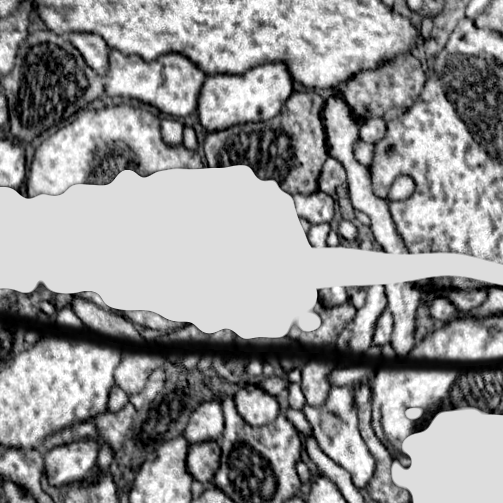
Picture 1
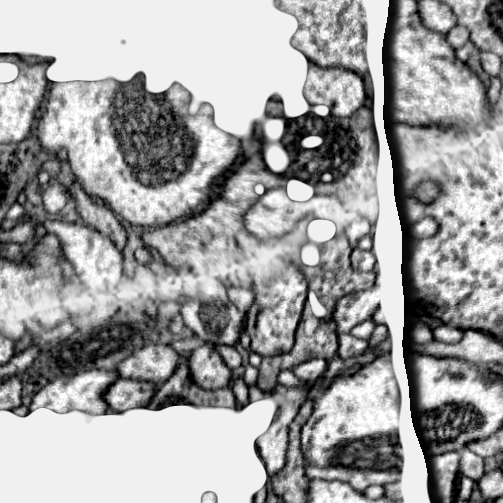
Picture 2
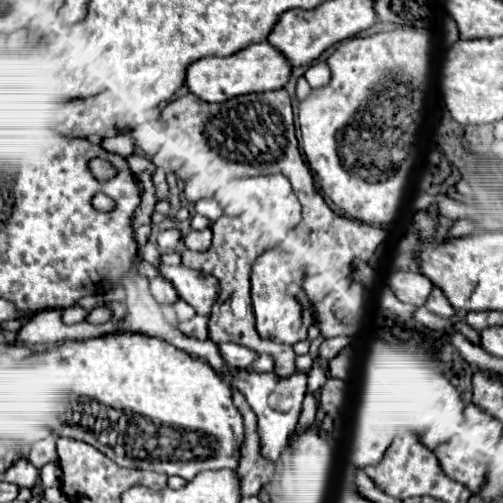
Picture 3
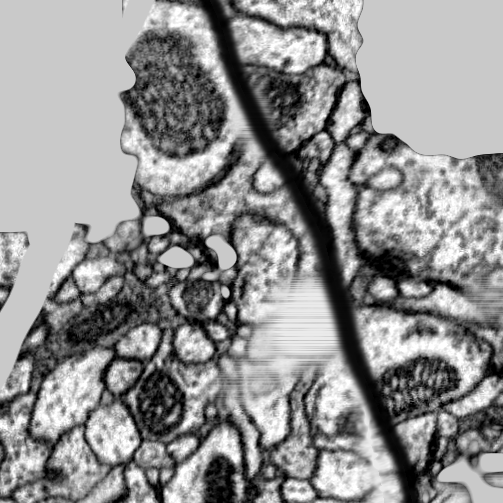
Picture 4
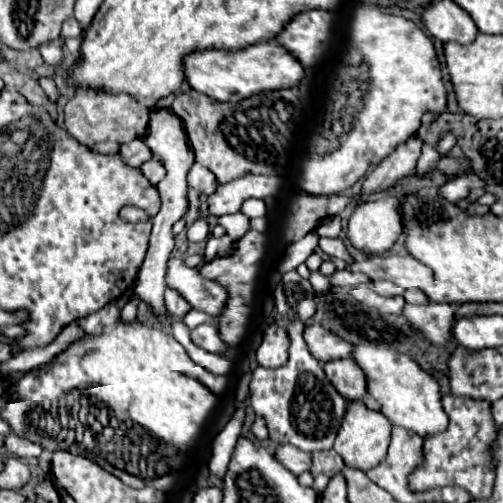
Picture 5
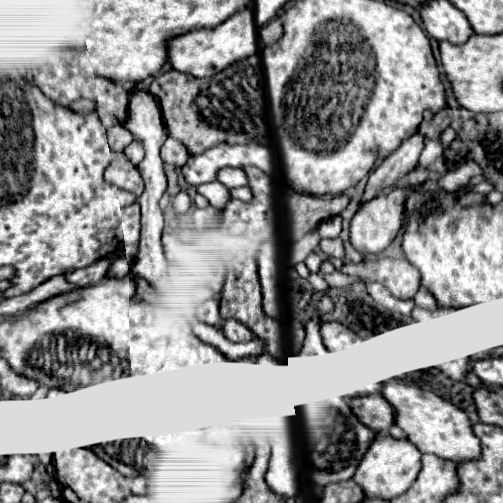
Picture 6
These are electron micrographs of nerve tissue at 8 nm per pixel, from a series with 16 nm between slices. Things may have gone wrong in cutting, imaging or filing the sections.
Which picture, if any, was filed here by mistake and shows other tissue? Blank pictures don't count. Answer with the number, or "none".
none

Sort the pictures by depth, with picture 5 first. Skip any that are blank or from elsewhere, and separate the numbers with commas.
5, 6, 1, 4, 2, 3

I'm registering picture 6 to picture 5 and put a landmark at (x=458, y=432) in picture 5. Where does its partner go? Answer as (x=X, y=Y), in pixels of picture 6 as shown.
(x=490, y=456)

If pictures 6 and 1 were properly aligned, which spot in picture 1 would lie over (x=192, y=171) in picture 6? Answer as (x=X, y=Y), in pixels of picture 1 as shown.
(x=325, y=206)

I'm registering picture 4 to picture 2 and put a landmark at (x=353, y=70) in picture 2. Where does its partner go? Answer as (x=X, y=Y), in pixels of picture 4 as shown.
(x=316, y=30)

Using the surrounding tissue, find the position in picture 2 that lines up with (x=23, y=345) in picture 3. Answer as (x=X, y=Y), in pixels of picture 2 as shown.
(x=499, y=362)

